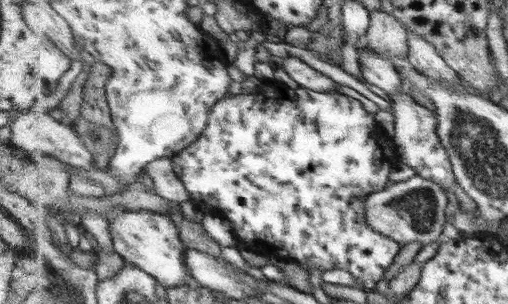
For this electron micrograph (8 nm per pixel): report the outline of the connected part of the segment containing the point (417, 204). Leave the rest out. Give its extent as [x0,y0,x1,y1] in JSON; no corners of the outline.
[366,174,449,245]

